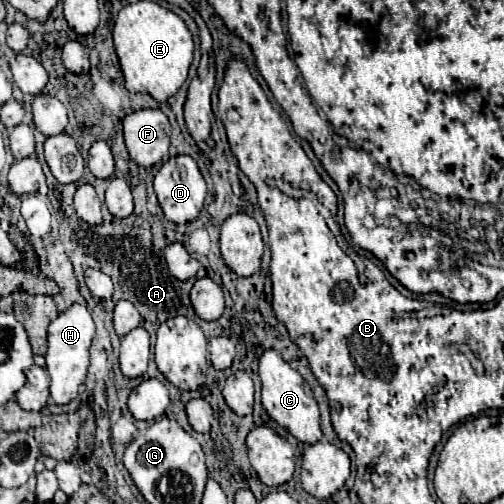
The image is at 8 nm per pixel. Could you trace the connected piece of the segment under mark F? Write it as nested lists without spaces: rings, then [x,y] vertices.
[[[161,109],[131,111],[123,119],[125,145],[137,165],[153,167],[169,151],[171,123]]]

